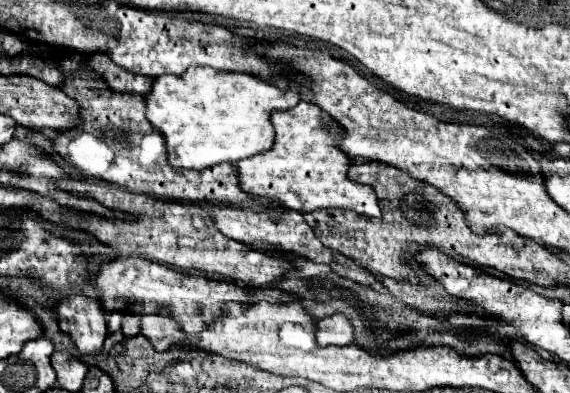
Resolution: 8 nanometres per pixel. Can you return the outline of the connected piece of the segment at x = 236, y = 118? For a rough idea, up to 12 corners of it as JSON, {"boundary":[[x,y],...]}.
{"boundary":[[252,74],[154,78],[146,118],[168,166],[204,170],[272,146],[296,106]]}

